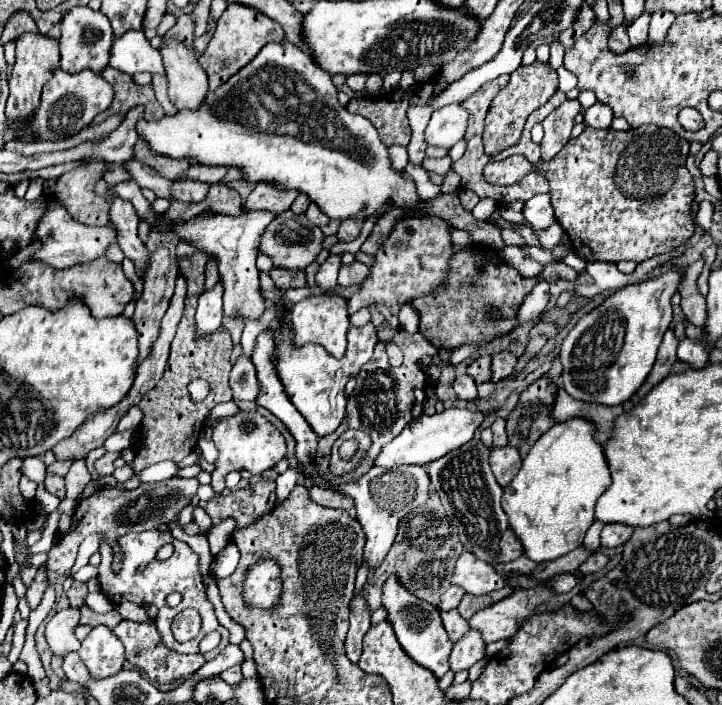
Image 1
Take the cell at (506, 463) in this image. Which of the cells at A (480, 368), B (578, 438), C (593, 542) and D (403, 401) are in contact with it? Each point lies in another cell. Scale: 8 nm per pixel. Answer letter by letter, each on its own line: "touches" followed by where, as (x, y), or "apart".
A: apart
B: touches (516, 474)
C: apart
D: apart

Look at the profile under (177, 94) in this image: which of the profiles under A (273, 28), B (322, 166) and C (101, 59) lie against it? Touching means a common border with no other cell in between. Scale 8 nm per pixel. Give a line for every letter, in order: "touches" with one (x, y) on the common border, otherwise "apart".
A: touches (205, 72)
B: touches (198, 108)
C: apart

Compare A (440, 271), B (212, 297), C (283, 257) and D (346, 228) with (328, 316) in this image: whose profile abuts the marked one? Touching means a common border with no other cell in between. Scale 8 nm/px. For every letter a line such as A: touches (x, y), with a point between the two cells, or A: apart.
A: touches (347, 308)
B: apart
C: apart
D: apart

